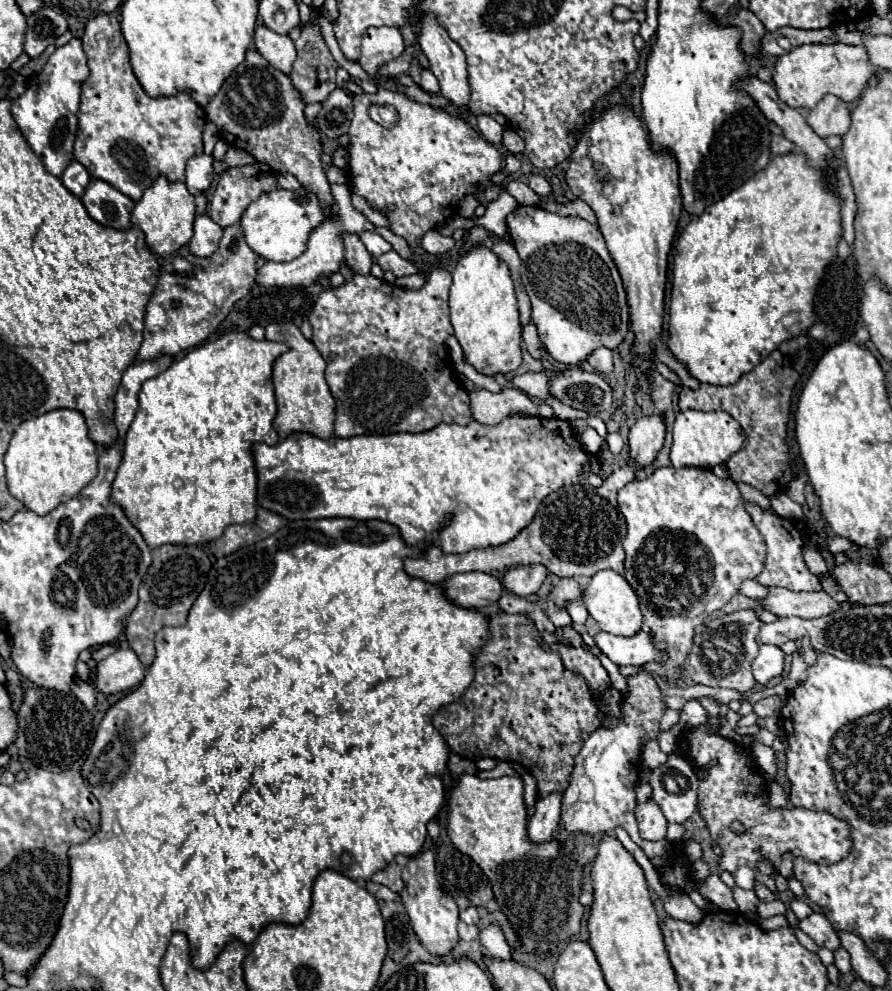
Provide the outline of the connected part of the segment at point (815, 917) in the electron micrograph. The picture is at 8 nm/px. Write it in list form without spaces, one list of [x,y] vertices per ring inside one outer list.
[[[812,912],[810,916],[802,918],[798,922],[800,930],[804,934],[808,934],[818,946],[826,946],[830,950],[836,950],[840,946],[840,940],[838,940],[838,934],[834,930],[834,926],[828,922],[828,918],[822,914],[822,912]]]

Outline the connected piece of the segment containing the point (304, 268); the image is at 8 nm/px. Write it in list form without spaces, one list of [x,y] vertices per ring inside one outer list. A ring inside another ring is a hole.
[[[332,184],[332,196],[336,200],[336,210],[330,218],[326,218],[312,234],[308,240],[308,250],[290,262],[266,262],[260,270],[258,270],[258,278],[256,282],[262,286],[308,286],[314,280],[322,278],[322,276],[330,276],[334,272],[338,272],[338,268],[344,264],[344,234],[356,234],[360,236],[362,232],[370,230],[374,232],[376,226],[350,204],[350,196],[348,196],[350,188],[344,184]]]

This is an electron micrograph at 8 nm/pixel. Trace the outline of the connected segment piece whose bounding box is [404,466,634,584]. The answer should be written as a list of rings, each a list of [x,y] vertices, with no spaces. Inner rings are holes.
[[[622,466],[614,470],[600,488],[588,484],[568,486],[552,496],[544,498],[538,514],[532,524],[526,526],[512,542],[498,548],[472,550],[466,554],[444,554],[436,546],[428,546],[418,558],[404,558],[404,570],[412,578],[436,584],[446,580],[452,574],[460,572],[488,572],[502,574],[510,566],[530,566],[544,564],[550,574],[558,578],[590,578],[598,570],[610,568],[618,574],[624,574],[624,550],[622,542],[626,536],[626,520],[618,510],[618,490],[634,480],[634,470]],[[546,504],[546,506],[544,506]]]

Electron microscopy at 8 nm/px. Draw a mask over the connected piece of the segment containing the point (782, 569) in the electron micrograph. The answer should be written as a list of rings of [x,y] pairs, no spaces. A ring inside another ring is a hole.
[[[746,502],[746,512],[750,514],[754,526],[758,528],[758,532],[762,534],[764,542],[766,542],[766,564],[762,568],[762,572],[754,578],[756,582],[760,582],[762,586],[780,586],[780,588],[788,588],[794,592],[820,592],[822,584],[818,580],[818,576],[814,576],[804,558],[802,558],[802,546],[804,546],[804,538],[800,534],[800,530],[796,528],[796,524],[788,518],[778,516],[772,510],[764,510],[754,502]]]

